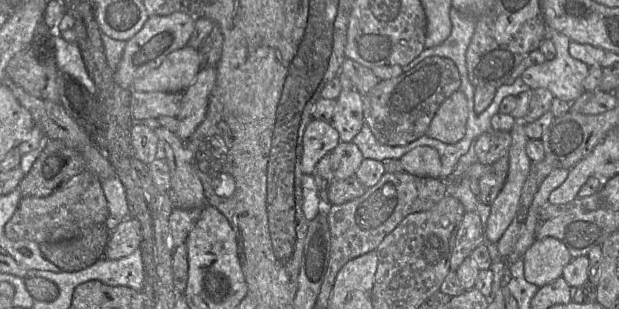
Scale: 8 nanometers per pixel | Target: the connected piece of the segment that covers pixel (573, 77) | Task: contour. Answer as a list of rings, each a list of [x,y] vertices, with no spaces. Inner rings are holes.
[[[547,29],[547,36],[556,47],[556,57],[528,67],[520,77],[532,90],[544,88],[554,97],[573,103],[586,91],[583,83],[590,67],[570,55],[569,37],[552,29]]]

